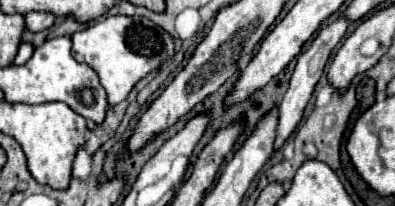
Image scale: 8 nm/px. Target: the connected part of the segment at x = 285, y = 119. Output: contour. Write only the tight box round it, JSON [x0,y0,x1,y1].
[273,17,349,151]

